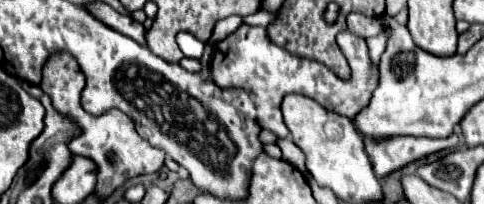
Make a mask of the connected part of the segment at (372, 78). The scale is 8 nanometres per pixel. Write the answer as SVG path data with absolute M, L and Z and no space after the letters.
M241 24L233 34L229 34L225 40L217 42L213 58L211 58L211 74L215 84L221 88L227 86L239 86L247 88L257 96L257 116L261 128L267 128L275 132L279 138L289 136L289 130L283 121L281 102L285 94L305 94L319 102L323 108L333 110L337 114L343 114L347 118L353 118L359 108L363 108L371 92L377 86L377 68L371 68L371 60L367 54L367 44L363 38L353 36L351 32L340 32L336 37L338 46L341 46L344 56L351 66L351 80L339 80L327 66L291 56L285 48L275 46L261 26L247 26Z

